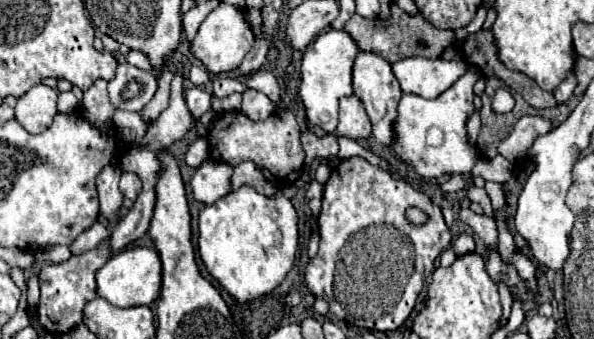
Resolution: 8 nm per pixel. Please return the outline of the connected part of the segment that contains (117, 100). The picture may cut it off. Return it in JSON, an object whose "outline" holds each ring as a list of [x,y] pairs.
{"outline":[[[129,62],[117,66],[115,78],[109,80],[109,98],[115,108],[137,112],[157,92],[159,78],[153,72],[141,70]]]}

